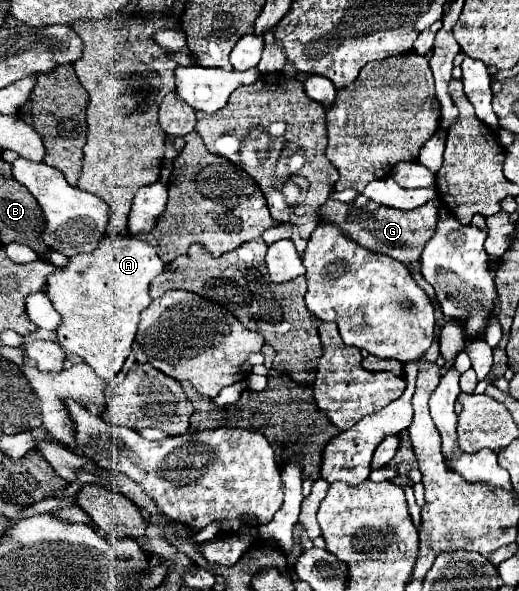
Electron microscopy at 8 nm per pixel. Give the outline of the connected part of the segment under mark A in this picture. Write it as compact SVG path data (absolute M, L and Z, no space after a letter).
M106 236L94 252L78 254L70 258L70 264L60 268L56 274L48 278L46 294L52 300L52 306L60 312L62 324L58 326L58 344L72 354L78 354L84 358L84 362L94 368L94 372L104 380L110 382L114 374L118 374L124 366L126 356L132 350L132 342L136 336L140 312L152 302L148 296L148 286L152 278L164 272L164 262L156 254L154 246L150 246L144 240L132 238L132 236Z

